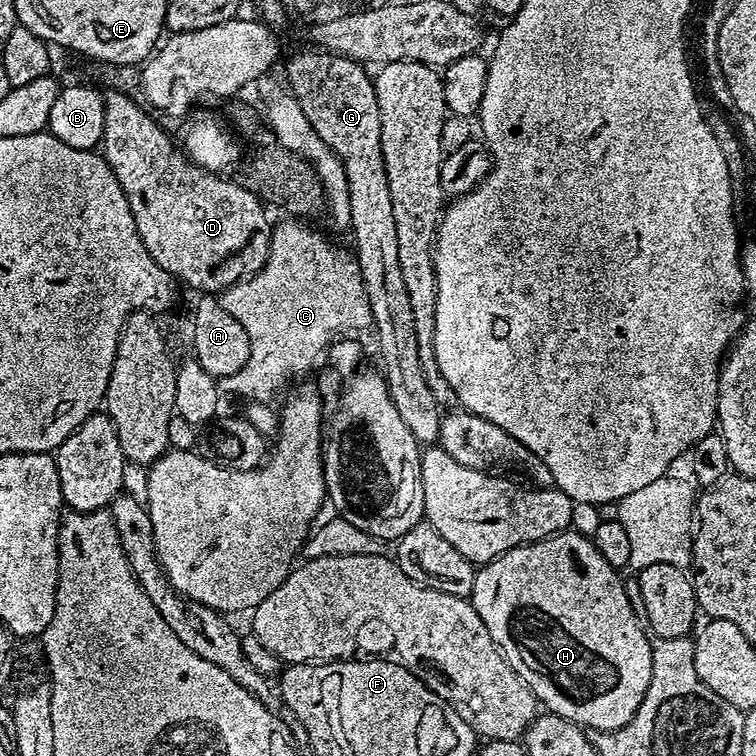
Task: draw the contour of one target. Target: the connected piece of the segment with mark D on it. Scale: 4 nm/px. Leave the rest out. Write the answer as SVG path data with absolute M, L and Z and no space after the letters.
M109 91L105 95L106 130L102 155L110 170L114 170L114 176L126 194L126 202L130 202L130 214L134 214L134 226L138 226L148 256L177 281L185 280L200 294L219 294L230 285L260 272L270 254L274 227L260 205L261 197L243 184L237 184L235 179L228 177L227 180L227 175L209 172L201 164L189 160L177 141L175 144L164 133L163 126L151 116L153 113L140 104L135 104L124 92Z

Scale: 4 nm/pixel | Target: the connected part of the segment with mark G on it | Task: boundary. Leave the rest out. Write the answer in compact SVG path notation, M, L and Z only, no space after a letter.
M316 46L305 47L289 58L286 84L298 106L302 106L302 114L306 114L306 122L310 122L314 134L318 134L318 138L330 146L346 170L350 229L356 235L354 253L373 312L376 340L380 343L379 367L388 383L388 393L394 406L398 406L398 414L402 414L402 422L410 426L410 434L414 434L422 446L432 446L440 439L439 430L446 412L434 399L418 358L418 338L415 337L410 294L407 293L398 264L397 227L383 164L382 127L373 77L368 76L369 69L356 60Z

